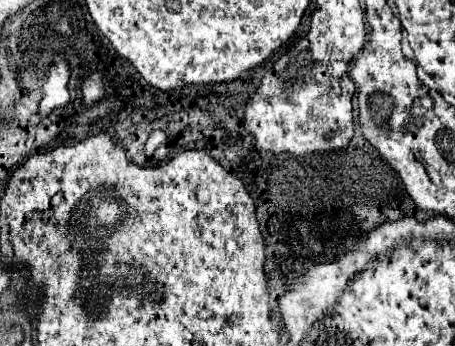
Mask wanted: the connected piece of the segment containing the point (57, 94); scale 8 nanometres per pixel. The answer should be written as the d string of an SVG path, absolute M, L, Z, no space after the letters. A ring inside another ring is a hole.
M63 54L55 56L55 62L49 68L49 74L45 78L45 100L39 104L39 112L47 116L55 108L63 108L69 102L69 92L67 92L67 82L69 82L69 66Z

